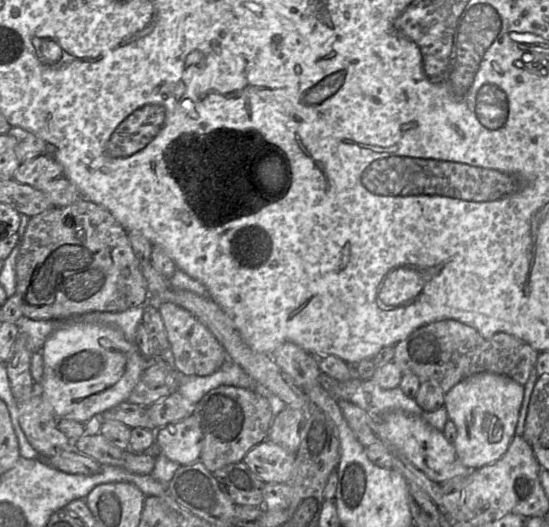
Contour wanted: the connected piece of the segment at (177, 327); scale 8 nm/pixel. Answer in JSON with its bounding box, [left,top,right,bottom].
[157,303,230,376]

